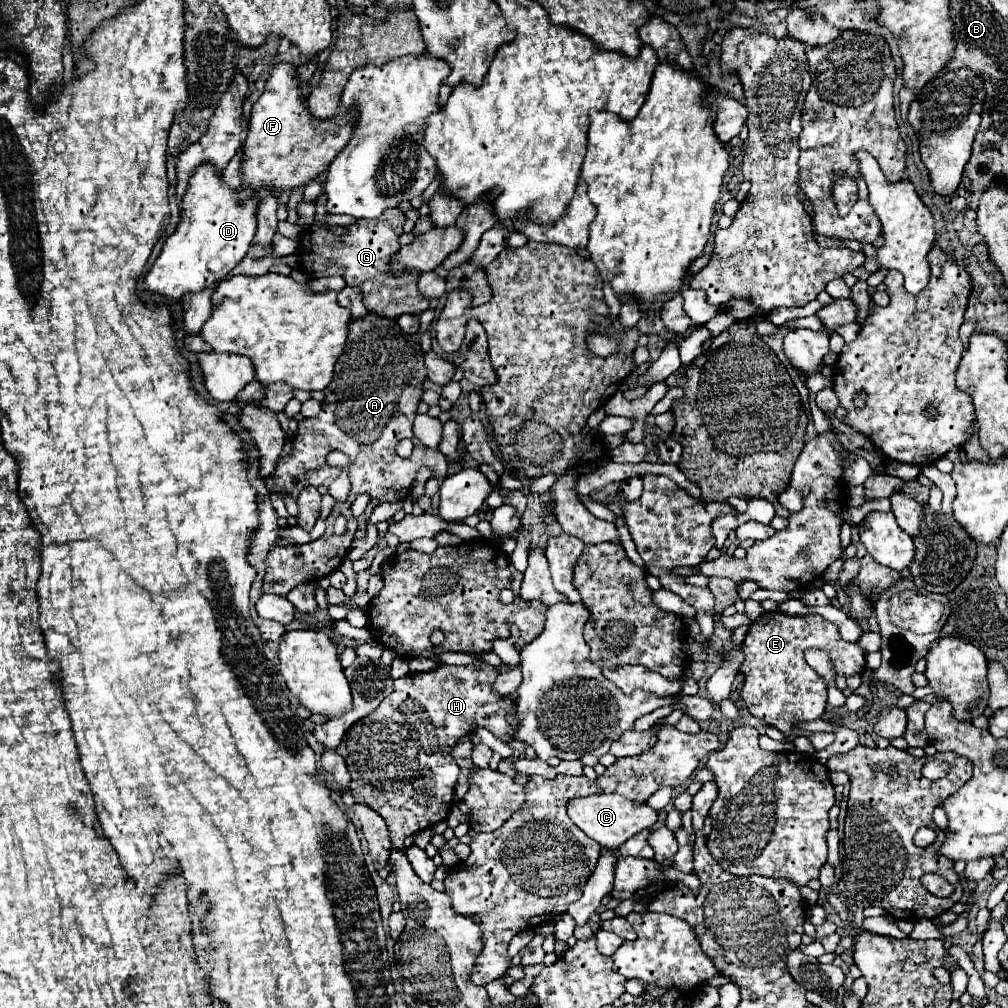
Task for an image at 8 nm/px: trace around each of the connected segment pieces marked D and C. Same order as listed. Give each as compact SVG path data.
M201 165L189 181L181 221L165 241L161 255L145 275L145 291L167 299L181 299L185 293L199 293L223 281L245 257L255 237L255 209L259 201L239 203L239 193L225 187L211 165Z
M589 795L589 797L575 797L567 803L567 813L571 821L593 841L599 843L605 851L617 851L627 839L635 833L653 827L657 821L657 811L647 807L645 803L633 803L619 795Z

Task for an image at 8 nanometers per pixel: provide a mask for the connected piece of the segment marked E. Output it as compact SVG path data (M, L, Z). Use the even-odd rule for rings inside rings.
M779 611L763 613L751 623L743 641L745 661L739 671L745 675L745 683L741 697L751 715L771 727L777 727L785 737L801 729L801 723L819 719L827 707L827 683L807 665L803 657L807 649L825 651L835 675L851 677L865 671L865 651L857 643L843 641L837 627L817 613L797 617Z

